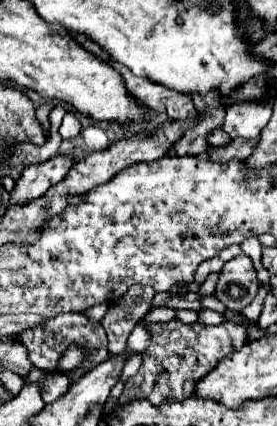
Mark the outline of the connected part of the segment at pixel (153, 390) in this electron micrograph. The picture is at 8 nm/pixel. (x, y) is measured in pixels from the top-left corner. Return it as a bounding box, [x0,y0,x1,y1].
[118,320,246,404]

